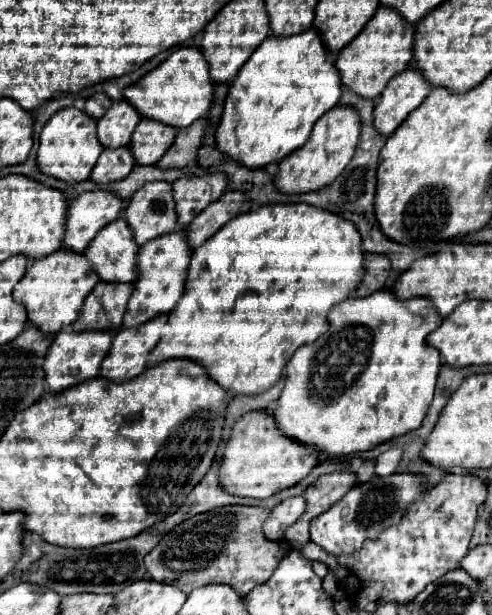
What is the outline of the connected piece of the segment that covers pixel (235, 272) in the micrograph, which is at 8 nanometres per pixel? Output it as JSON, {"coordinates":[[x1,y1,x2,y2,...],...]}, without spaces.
{"coordinates":[[301,202,301,204,265,204,251,212,243,212,239,216,235,216,233,220,229,220,229,224,225,224,225,228,221,228,215,236,211,236,201,248,197,248,193,252,193,260,189,264,189,280,187,280,185,296,177,302,177,308,173,308,173,312,169,312,169,330,163,334,159,344,149,354,149,364,159,364,161,360,169,360,169,358,191,358,191,360,203,364,207,368,209,376,213,380,217,380,223,388,227,388,231,394,265,392,283,376,285,364,291,360,291,356,295,354,295,350,299,346,315,342,319,336,323,336,329,330,327,312,331,310,333,304,355,294,365,272,367,272,365,270,365,252,363,252,361,234,357,232,357,226,329,210,319,210,319,208,313,208,313,206]]}

